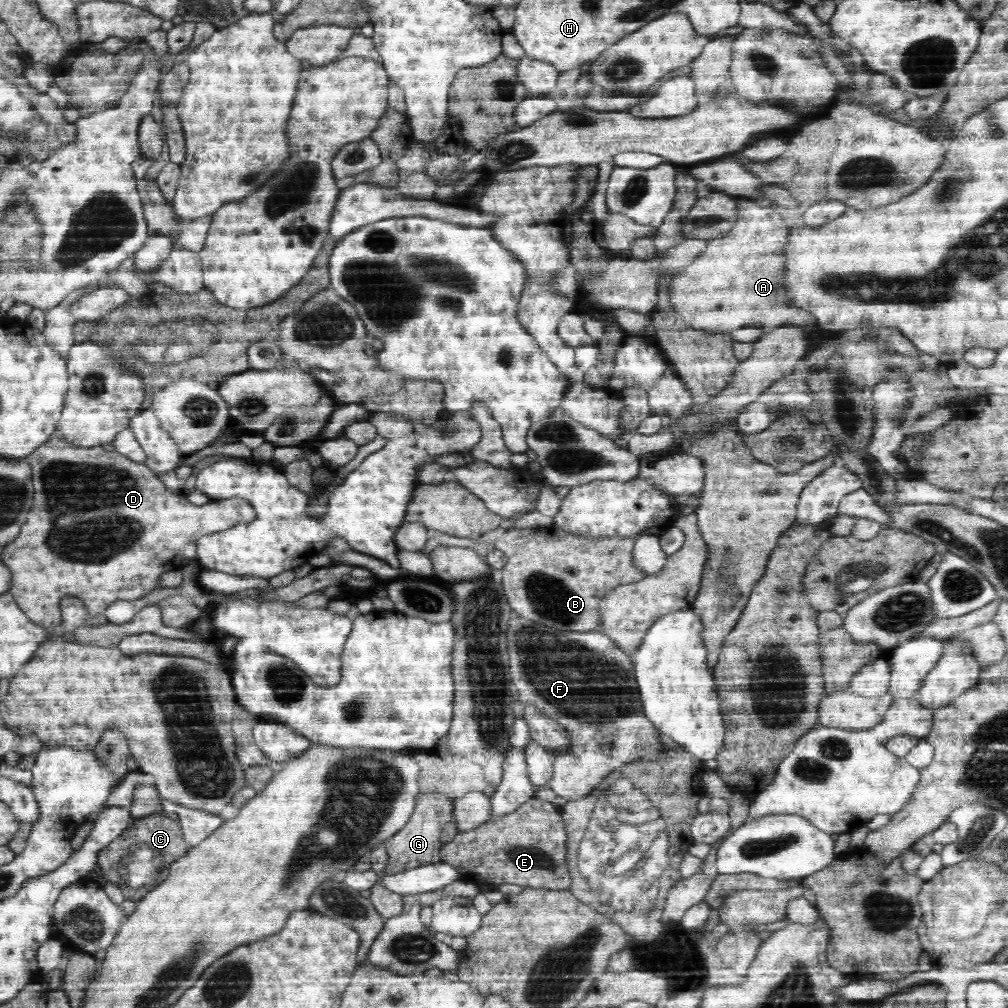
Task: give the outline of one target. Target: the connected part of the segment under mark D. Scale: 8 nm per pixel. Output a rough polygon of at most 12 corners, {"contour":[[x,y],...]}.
{"contour":[[53,438],[1,560],[34,623],[145,596],[200,537],[194,506],[116,449]]}

